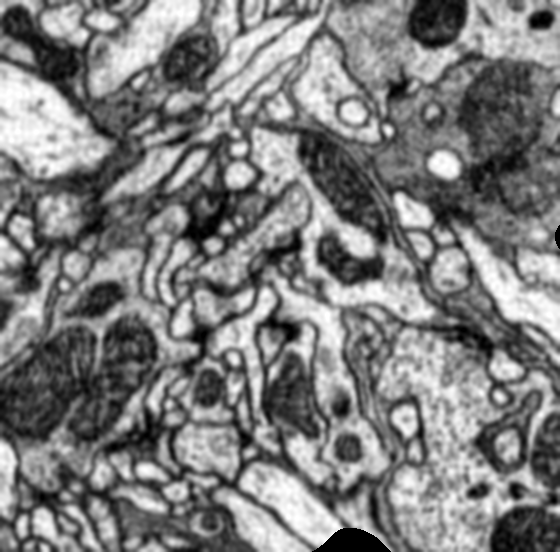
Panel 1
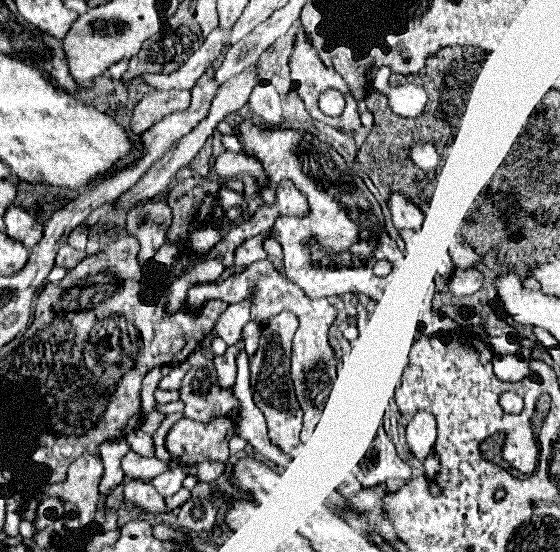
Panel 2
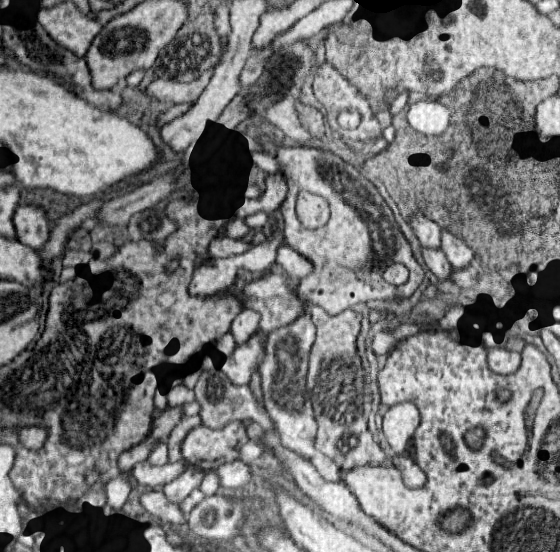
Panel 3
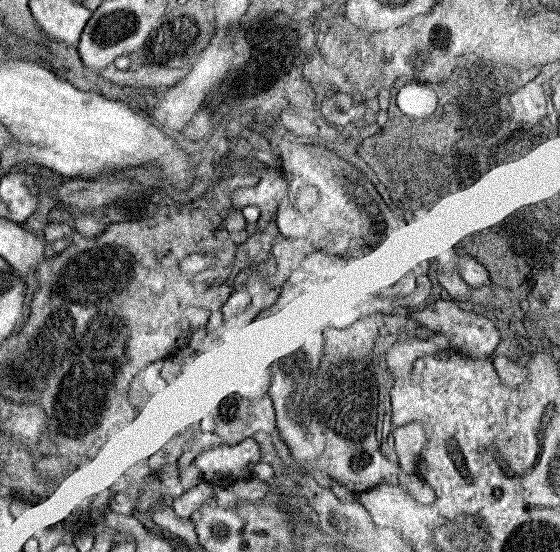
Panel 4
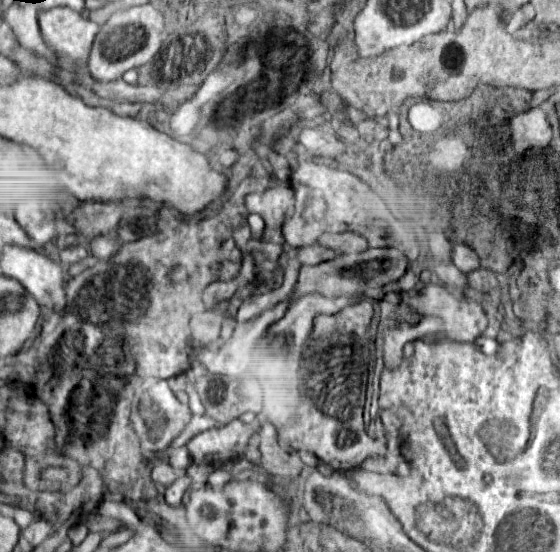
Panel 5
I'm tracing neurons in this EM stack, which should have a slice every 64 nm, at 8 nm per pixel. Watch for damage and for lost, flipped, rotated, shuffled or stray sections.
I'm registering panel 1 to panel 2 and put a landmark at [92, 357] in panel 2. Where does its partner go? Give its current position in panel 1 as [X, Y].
[106, 366]

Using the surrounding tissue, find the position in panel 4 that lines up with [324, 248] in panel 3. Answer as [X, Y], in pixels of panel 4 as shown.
[317, 237]

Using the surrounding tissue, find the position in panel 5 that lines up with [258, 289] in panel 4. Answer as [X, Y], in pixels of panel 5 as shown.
[266, 302]

